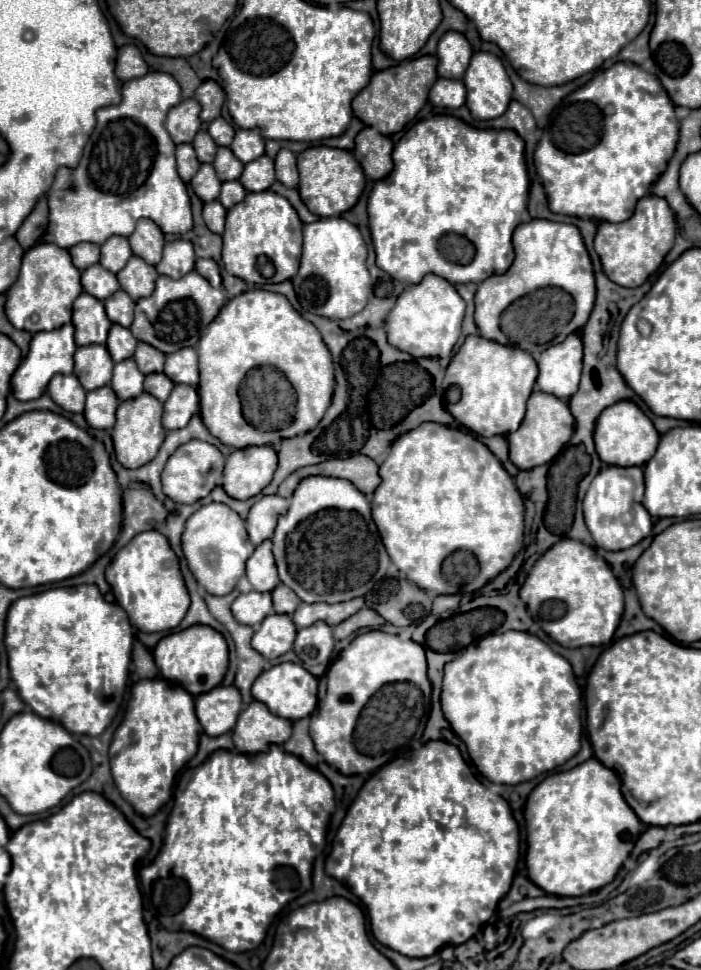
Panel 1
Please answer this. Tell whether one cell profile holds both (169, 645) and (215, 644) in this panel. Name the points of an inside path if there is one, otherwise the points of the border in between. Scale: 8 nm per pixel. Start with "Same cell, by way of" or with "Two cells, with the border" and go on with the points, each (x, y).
Same cell, by way of (204, 634)

